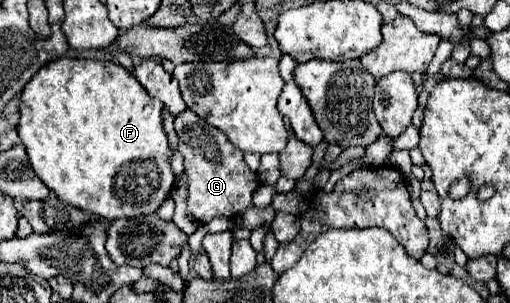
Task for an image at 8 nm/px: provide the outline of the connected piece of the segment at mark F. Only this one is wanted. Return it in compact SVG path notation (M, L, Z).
M62 57L52 61L50 65L46 65L44 69L40 69L40 73L36 73L36 77L32 77L32 81L28 81L28 85L24 87L22 99L20 99L20 123L18 123L18 135L28 151L30 163L34 173L44 181L44 185L48 185L50 191L56 193L56 197L72 207L84 209L90 215L96 215L100 219L106 221L114 221L118 217L140 217L140 215L148 215L154 213L164 199L170 197L172 185L174 185L174 173L170 167L170 159L172 159L172 149L168 145L168 137L166 131L162 127L162 103L152 99L148 95L148 91L136 81L136 77L126 71L124 67L120 67L114 61L98 61L98 59L70 59L70 57Z

